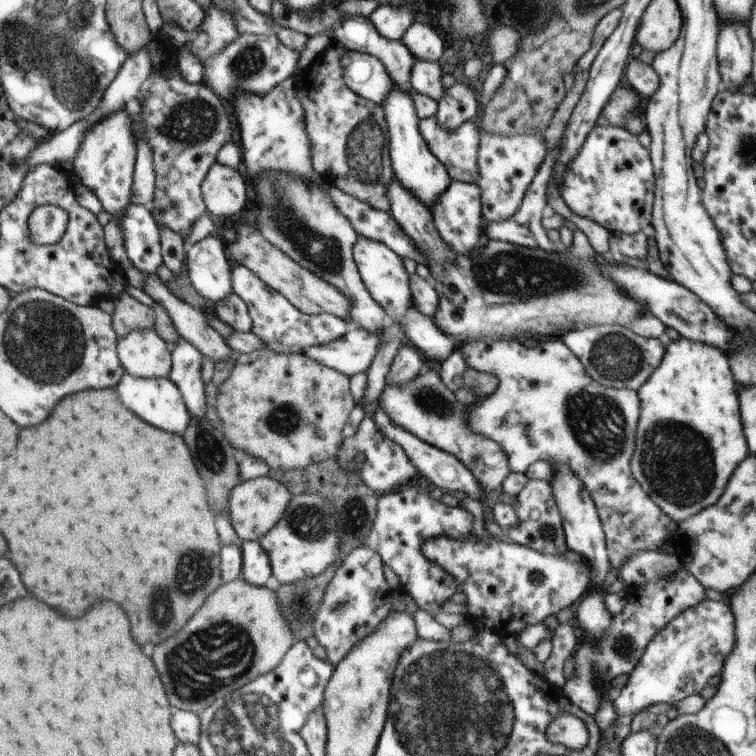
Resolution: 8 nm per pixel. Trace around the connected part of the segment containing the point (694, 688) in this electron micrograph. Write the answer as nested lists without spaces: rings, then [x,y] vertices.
[[[706,598],[685,609],[650,640],[626,686],[615,692],[616,713],[635,716],[648,706],[676,705],[690,696],[700,695],[710,678],[722,671],[735,643],[735,619],[729,602]]]

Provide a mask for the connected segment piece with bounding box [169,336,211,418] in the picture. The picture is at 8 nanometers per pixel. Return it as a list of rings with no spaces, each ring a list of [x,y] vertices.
[[[180,336],[174,348],[174,369],[169,380],[182,390],[188,411],[194,418],[205,418],[210,399],[206,397],[205,385],[201,378],[203,355],[190,341]]]

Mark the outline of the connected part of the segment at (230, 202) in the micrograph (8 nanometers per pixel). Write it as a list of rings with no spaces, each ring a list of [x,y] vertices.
[[[216,162],[201,185],[207,213],[234,216],[250,203],[251,191],[246,175]]]

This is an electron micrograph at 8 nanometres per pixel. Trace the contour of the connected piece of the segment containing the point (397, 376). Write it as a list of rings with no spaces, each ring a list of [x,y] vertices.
[[[405,341],[394,356],[386,385],[402,385],[417,377],[423,365],[421,353],[416,346]]]

